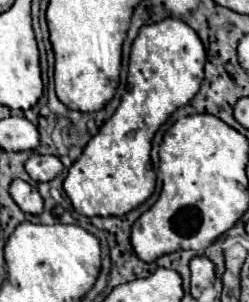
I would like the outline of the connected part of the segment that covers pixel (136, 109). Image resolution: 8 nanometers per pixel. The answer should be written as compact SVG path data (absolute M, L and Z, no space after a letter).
M164 18L162 22L148 24L140 28L140 34L136 36L130 52L130 64L128 64L128 82L130 88L122 96L122 102L112 118L108 118L96 136L86 144L84 152L72 164L68 170L68 176L64 180L64 192L68 194L74 210L82 216L122 216L140 206L152 192L156 174L150 164L150 142L160 128L160 124L166 122L166 118L178 110L180 106L186 106L192 96L198 92L198 84L204 78L204 62L206 62L206 50L198 38L198 34L182 20L178 18Z

